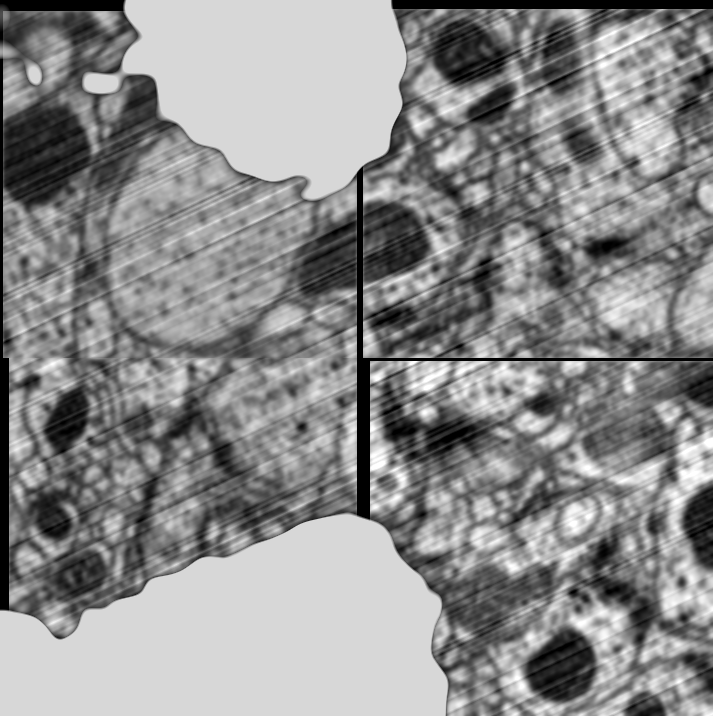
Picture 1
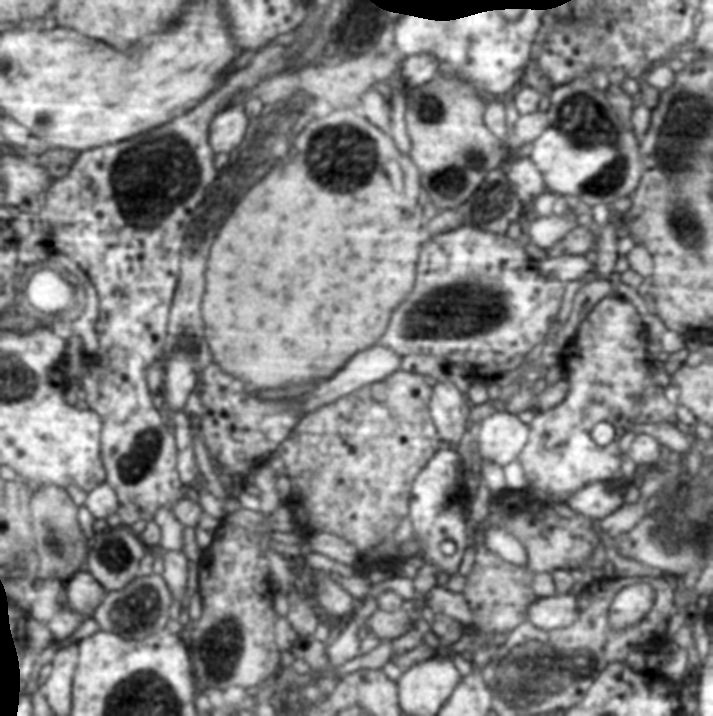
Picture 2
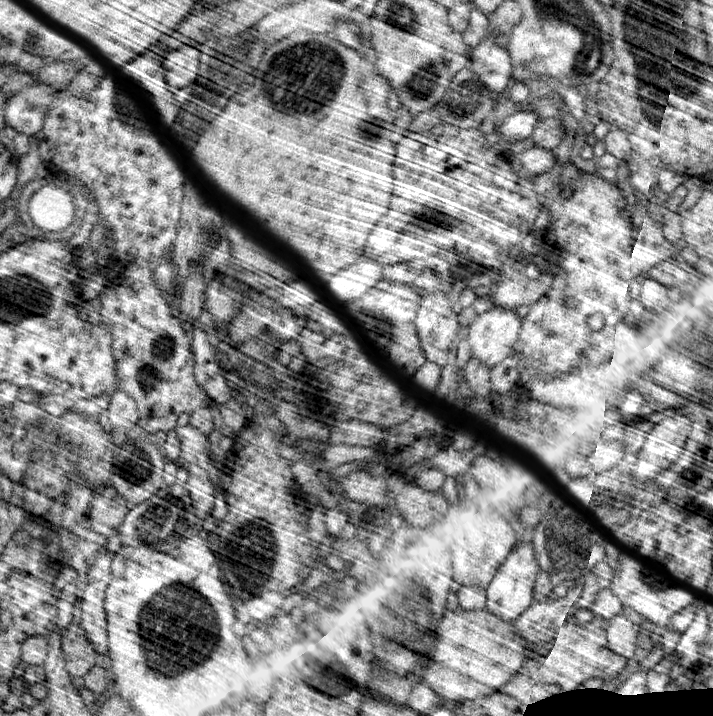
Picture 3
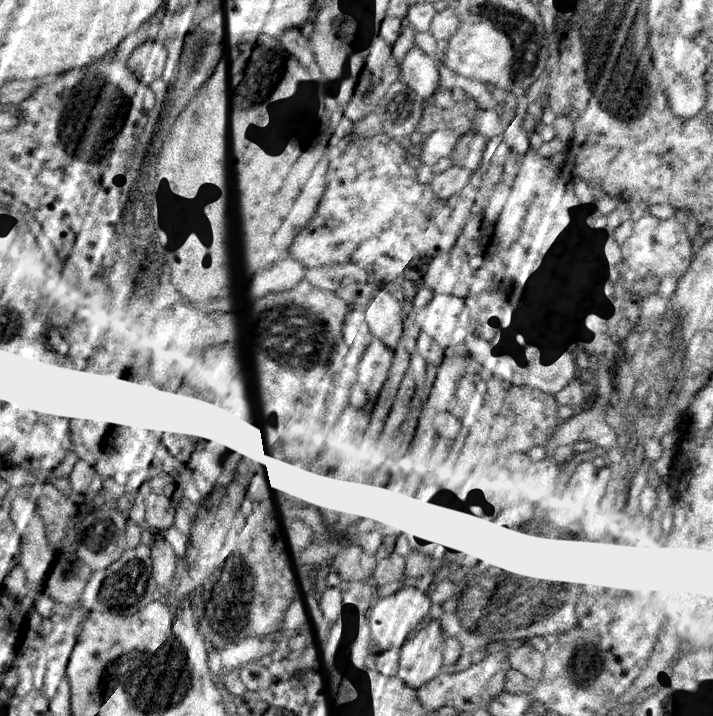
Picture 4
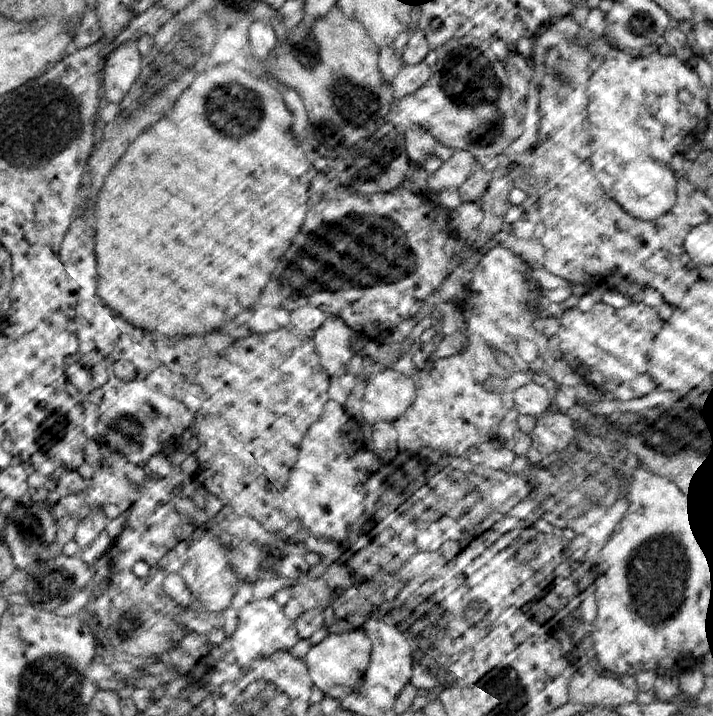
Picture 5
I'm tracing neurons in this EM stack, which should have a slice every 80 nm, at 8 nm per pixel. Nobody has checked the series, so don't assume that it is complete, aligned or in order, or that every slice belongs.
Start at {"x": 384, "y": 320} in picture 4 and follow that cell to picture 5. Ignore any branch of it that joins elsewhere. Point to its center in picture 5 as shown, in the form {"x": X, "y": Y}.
{"x": 332, "y": 344}

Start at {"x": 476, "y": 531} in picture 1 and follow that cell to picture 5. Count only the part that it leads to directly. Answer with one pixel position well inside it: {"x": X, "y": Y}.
{"x": 426, "y": 567}

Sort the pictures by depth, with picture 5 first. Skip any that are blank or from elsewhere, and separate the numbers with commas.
5, 1, 2, 3, 4

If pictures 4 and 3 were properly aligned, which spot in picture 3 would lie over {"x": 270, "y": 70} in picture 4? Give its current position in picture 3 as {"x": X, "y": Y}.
{"x": 332, "y": 71}

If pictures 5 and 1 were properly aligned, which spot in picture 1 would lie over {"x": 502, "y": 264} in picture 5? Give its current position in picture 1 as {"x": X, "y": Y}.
{"x": 519, "y": 237}

